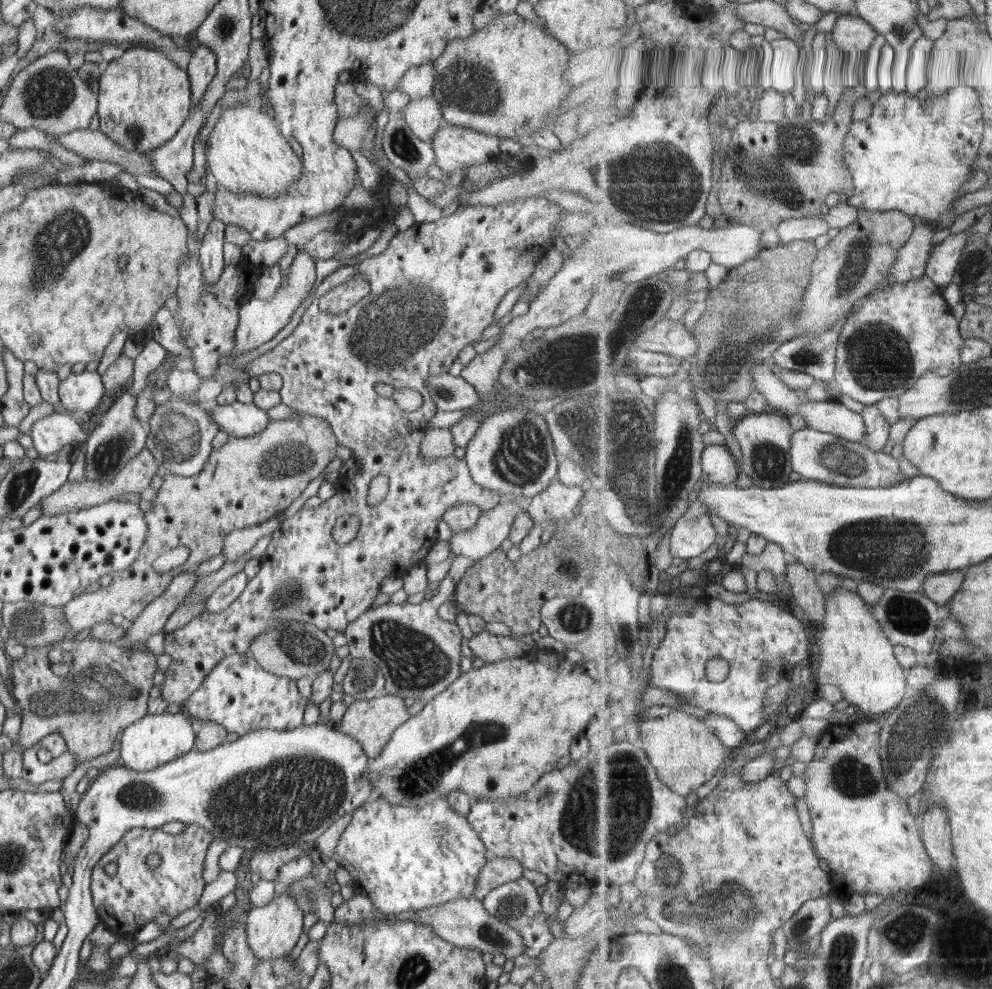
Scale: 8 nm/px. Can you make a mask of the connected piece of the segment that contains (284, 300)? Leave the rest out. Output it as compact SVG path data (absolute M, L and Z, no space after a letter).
M301 250L294 257L290 269L290 281L287 282L287 285L282 285L270 301L250 298L241 305L234 339L236 355L248 353L266 344L268 340L272 340L290 322L296 308L308 296L316 278L315 259L307 251Z

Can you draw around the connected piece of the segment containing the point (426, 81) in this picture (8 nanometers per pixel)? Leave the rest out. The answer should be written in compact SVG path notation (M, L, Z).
M426 63L416 68L411 68L402 77L396 90L406 93L412 99L420 99L425 96L433 96L437 72L432 63Z

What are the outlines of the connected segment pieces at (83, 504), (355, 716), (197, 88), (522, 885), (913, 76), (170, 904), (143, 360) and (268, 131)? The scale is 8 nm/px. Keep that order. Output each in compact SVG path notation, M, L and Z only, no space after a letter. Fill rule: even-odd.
M145 448L128 461L128 464L117 472L112 478L102 480L88 480L85 479L80 483L69 483L66 482L57 492L54 494L44 497L38 504L42 504L43 515L57 515L67 510L78 510L83 508L91 507L92 505L98 505L106 503L107 501L118 499L118 497L130 494L138 493L141 494L144 489L150 487L152 477L158 470L159 463L155 459L155 456Z
M385 693L370 700L354 701L347 707L338 730L357 740L368 758L376 758L382 752L392 732L410 718L409 706L410 702L401 696Z
M198 45L190 58L187 73L191 84L191 102L199 103L216 73L215 52L207 46Z
M524 877L505 882L498 888L492 889L482 900L484 909L494 918L508 923L518 929L518 934L523 940L523 954L536 958L554 939L548 927L551 918L542 911L542 904L538 896L537 887Z
M923 36L914 45L912 58L909 64L909 89L912 95L920 94L922 89L930 84L930 62L932 62L932 50L936 48L936 42L932 38Z
M187 825L177 836L148 828L130 829L92 869L90 892L100 922L118 938L130 939L156 915L168 914L174 918L194 907L206 886L202 870L213 840L208 830L194 825ZM150 854L160 856L161 864L156 870L146 865ZM110 863L117 864L114 876L105 872L105 866Z
M149 340L134 359L134 382L127 388L127 392L138 398L138 395L149 386L146 383L149 374L154 372L167 356L166 350L156 340Z
M236 103L228 109L221 111L219 121L209 135L205 145L209 147L207 166L210 168L218 184L230 192L237 194L257 194L262 198L276 198L289 191L295 184L295 180L303 174L305 170L303 160L292 150L286 140L286 136L281 133L279 126L272 114L260 105L250 103Z

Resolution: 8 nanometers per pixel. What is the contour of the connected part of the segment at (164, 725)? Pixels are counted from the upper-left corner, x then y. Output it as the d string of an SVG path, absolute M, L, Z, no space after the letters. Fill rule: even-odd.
M184 713L146 714L122 730L119 764L144 772L166 764L194 748L196 734L192 718Z

